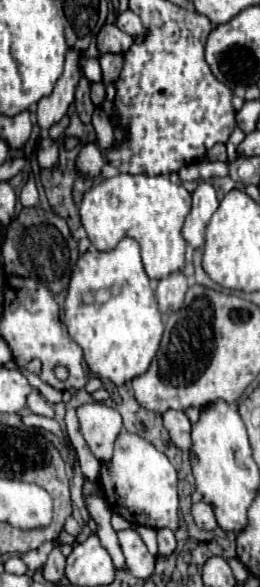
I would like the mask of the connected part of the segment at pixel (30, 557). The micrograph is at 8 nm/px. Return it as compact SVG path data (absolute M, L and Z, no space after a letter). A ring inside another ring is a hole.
M44 542L40 548L36 548L36 550L32 550L32 552L26 552L26 554L20 554L20 558L24 560L24 564L26 564L28 568L38 570L38 568L44 566L44 562L46 562L48 554L52 552L52 548L54 548L54 542Z

